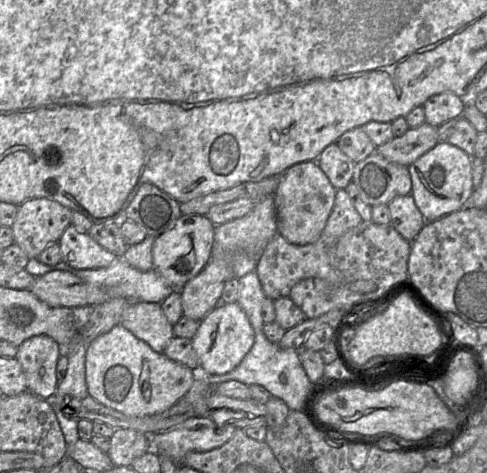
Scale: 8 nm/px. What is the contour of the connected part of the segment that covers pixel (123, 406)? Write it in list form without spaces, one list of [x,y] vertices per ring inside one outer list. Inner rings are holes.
[[[120,324],[96,337],[86,351],[85,379],[89,395],[128,416],[143,417],[166,411],[188,392],[199,373],[154,351]]]

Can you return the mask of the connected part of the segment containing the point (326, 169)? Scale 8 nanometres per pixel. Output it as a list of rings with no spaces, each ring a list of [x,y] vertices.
[[[336,143],[328,145],[317,159],[311,161],[319,165],[336,190],[345,189],[352,181],[355,163]]]

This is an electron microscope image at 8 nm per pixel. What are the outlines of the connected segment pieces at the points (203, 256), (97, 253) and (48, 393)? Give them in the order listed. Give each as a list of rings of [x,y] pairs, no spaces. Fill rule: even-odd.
[[[182,214],[171,229],[163,232],[154,239],[152,245],[153,269],[155,269],[169,286],[180,290],[186,282],[197,276],[208,263],[214,243],[214,233],[215,225],[206,215]]]
[[[73,224],[64,230],[58,243],[62,260],[76,269],[107,267],[117,257]]]
[[[41,334],[26,339],[16,355],[25,375],[27,390],[43,398],[51,398],[57,390],[57,361],[63,347],[52,337]]]

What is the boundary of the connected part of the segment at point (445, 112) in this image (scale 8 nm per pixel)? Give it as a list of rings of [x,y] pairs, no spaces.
[[[443,92],[429,97],[423,104],[425,122],[439,127],[451,119],[458,119],[463,115],[467,99],[452,92]]]

